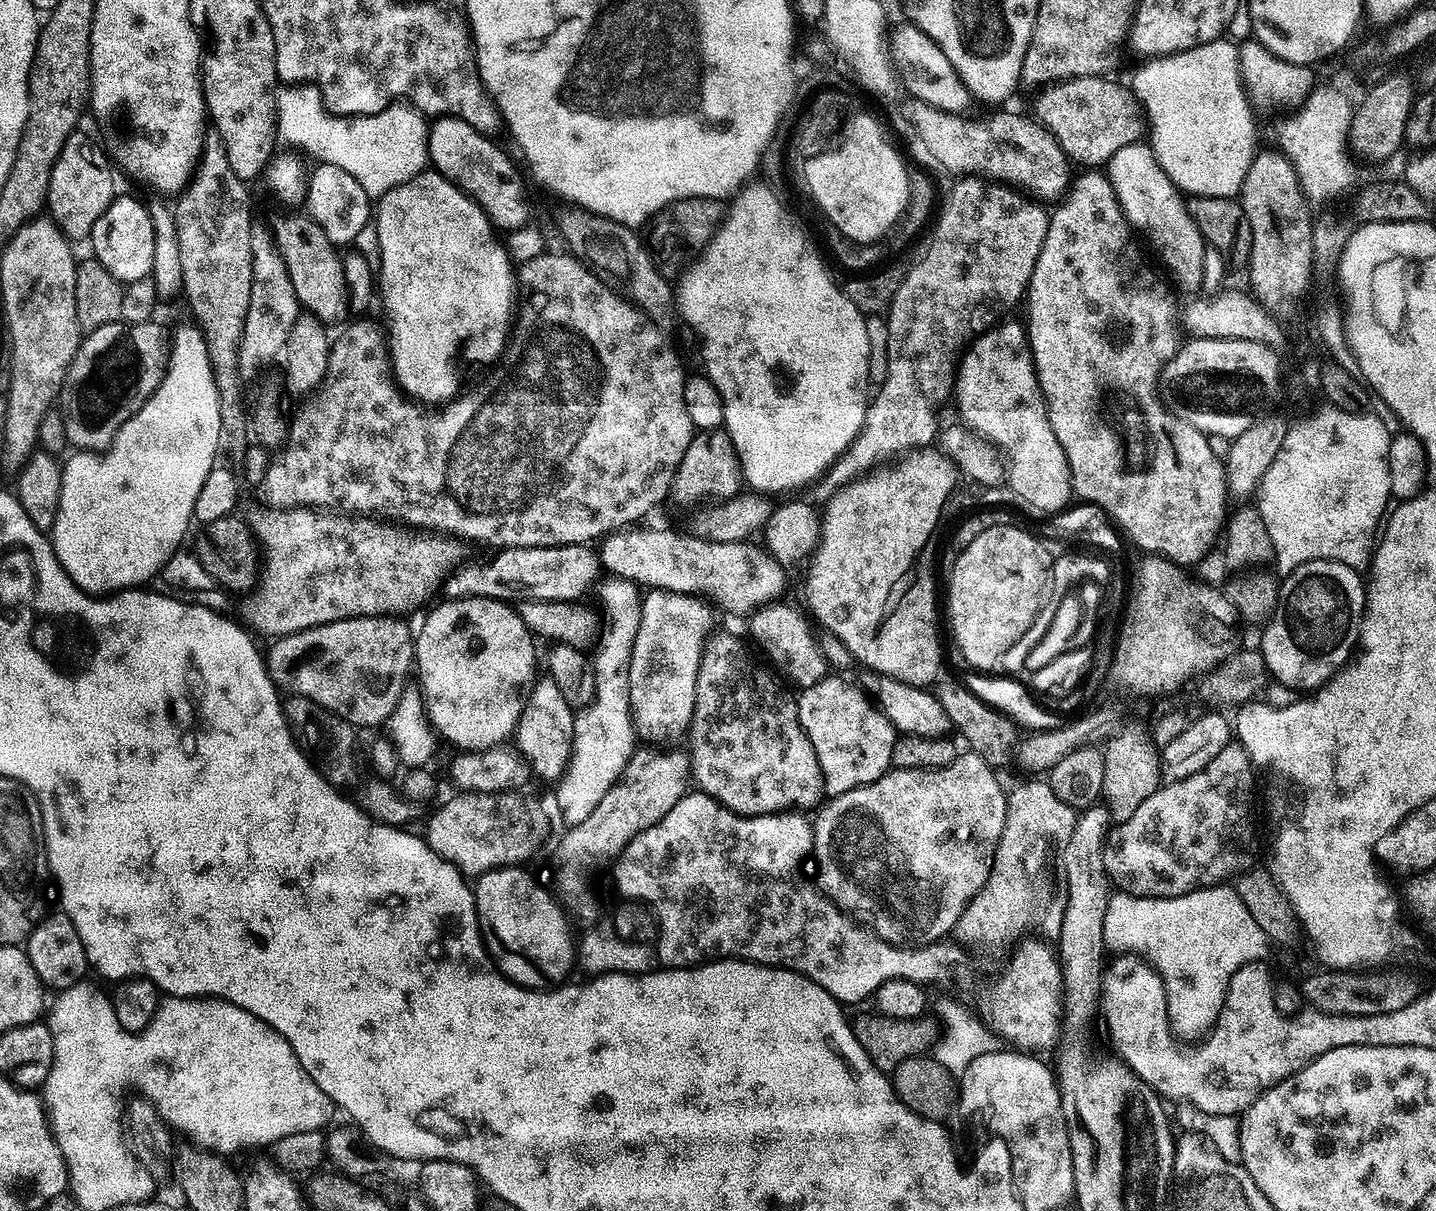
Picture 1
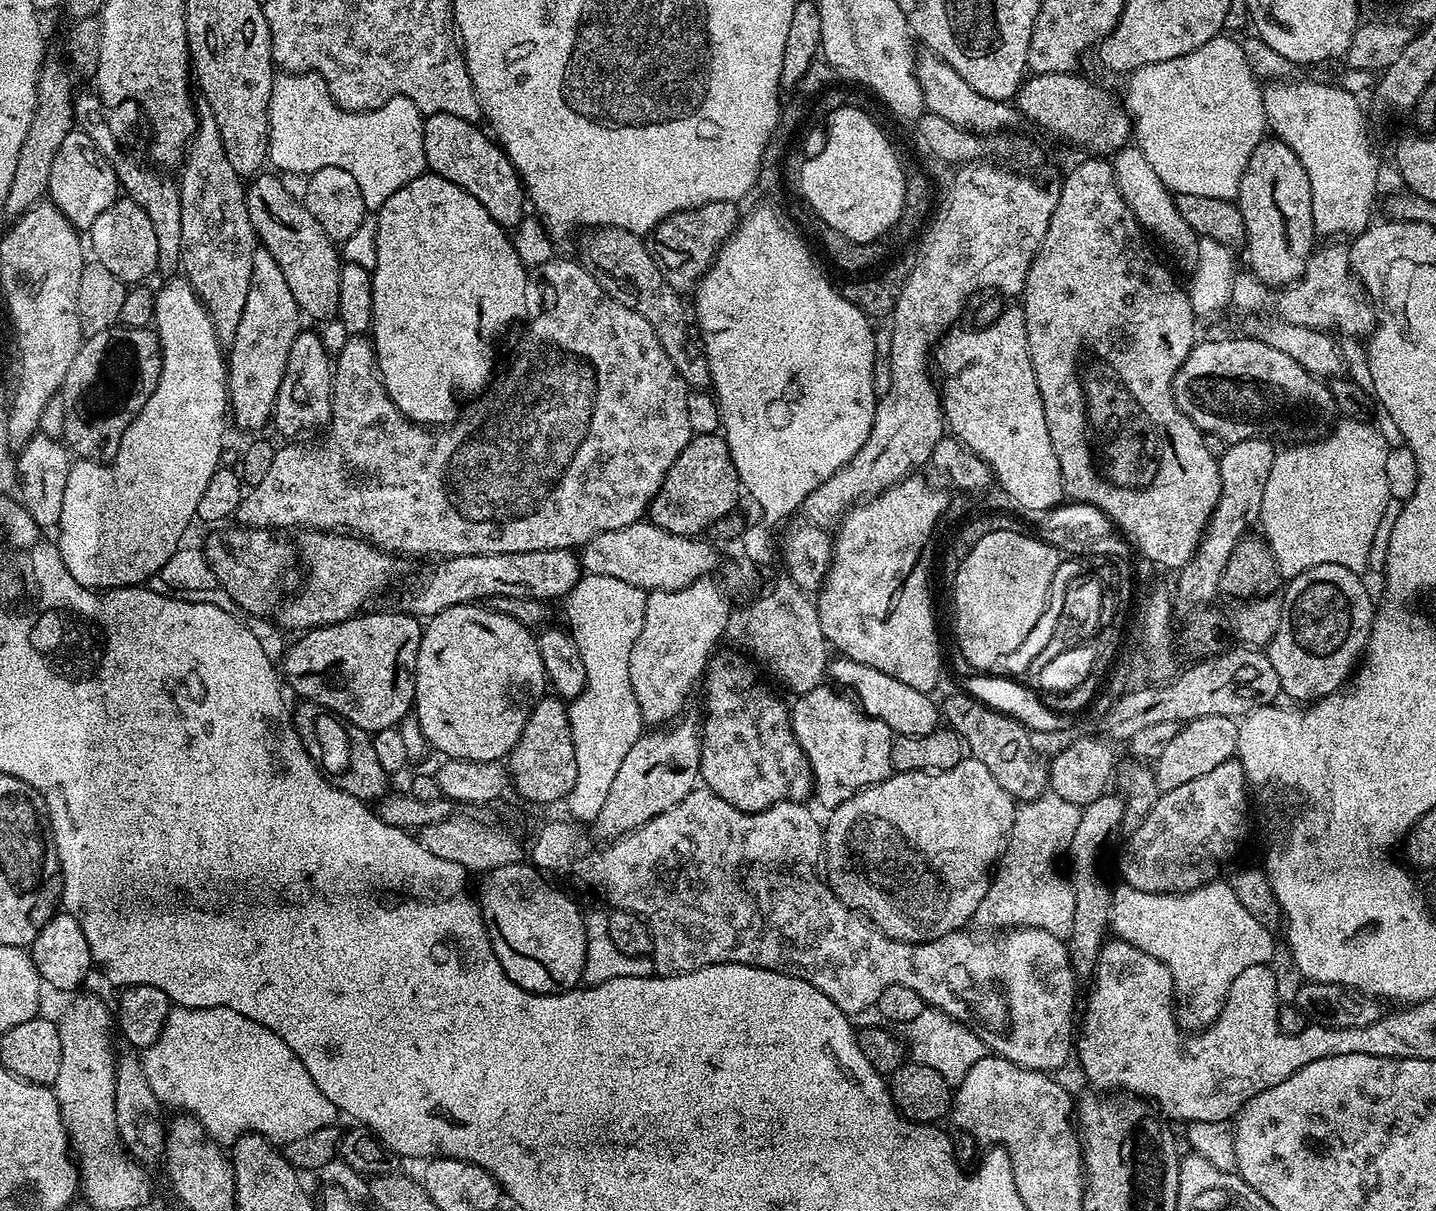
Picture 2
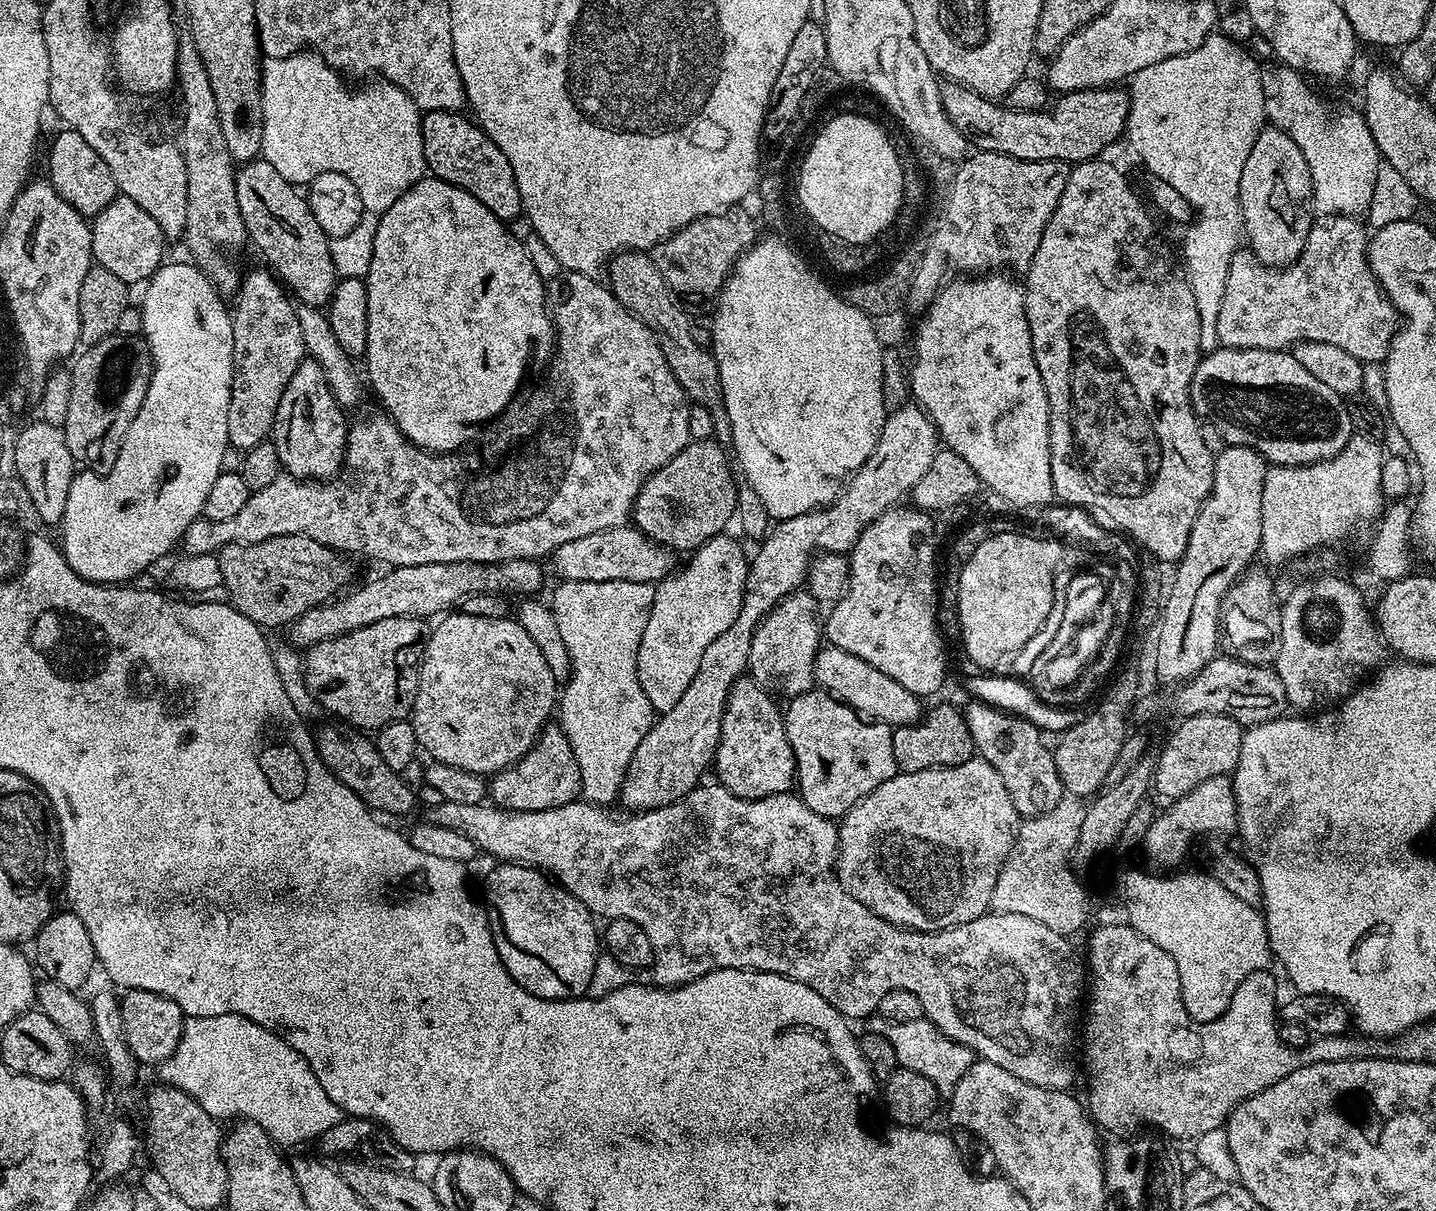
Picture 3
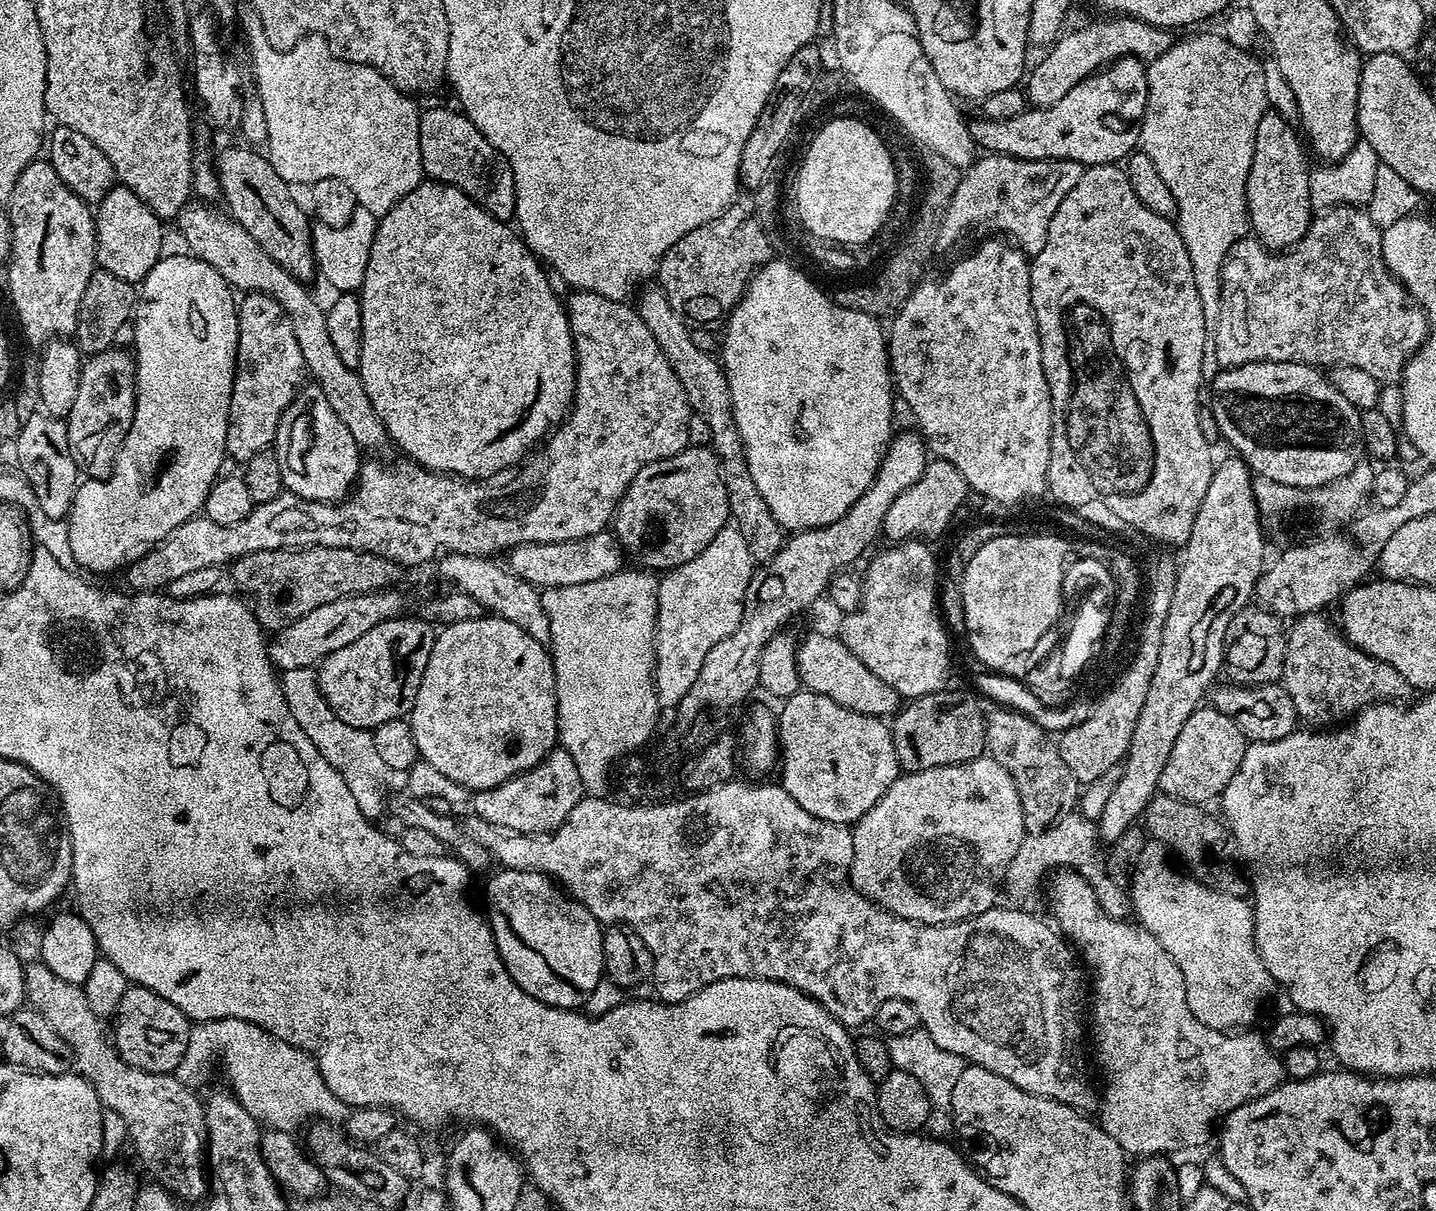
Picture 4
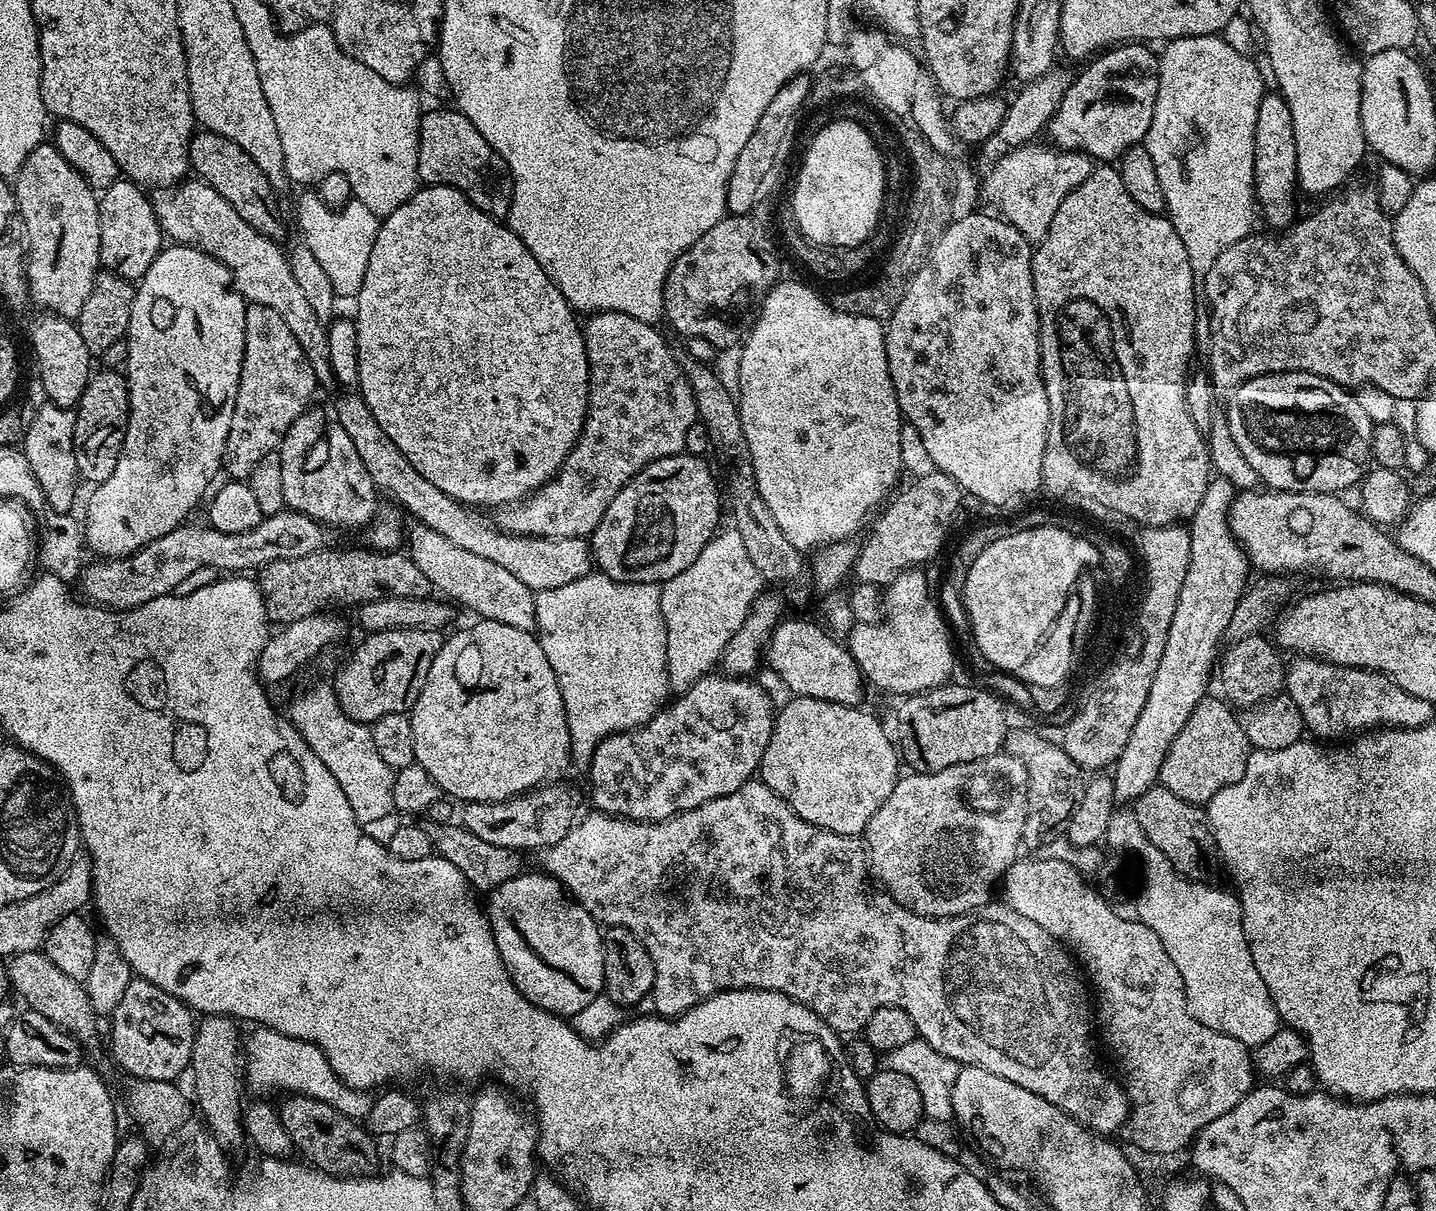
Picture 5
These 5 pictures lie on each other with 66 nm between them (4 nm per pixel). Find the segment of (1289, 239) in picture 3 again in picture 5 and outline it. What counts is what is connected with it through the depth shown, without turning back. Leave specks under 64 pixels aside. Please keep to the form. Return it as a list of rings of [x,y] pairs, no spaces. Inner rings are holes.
[[[1269,91],[1262,98],[1258,106],[1258,122],[1254,130],[1254,178],[1256,179],[1256,198],[1259,211],[1262,213],[1262,220],[1269,224],[1269,229],[1284,230],[1297,219],[1298,213],[1292,205],[1292,199],[1298,196],[1298,181],[1296,178],[1296,167],[1298,166],[1298,154],[1294,142],[1294,126],[1290,106],[1280,95],[1279,91]]]

